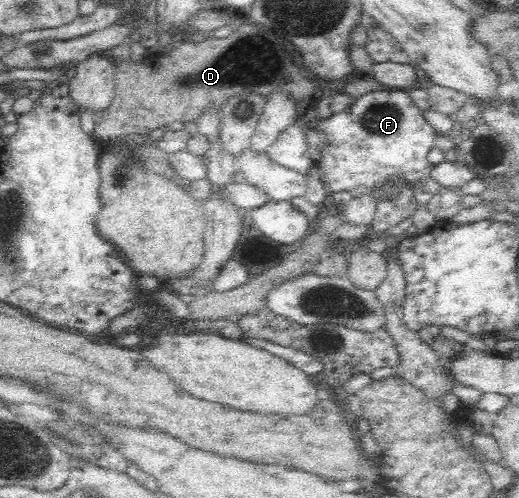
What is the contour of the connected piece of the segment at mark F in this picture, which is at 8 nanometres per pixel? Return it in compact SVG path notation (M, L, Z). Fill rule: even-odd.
M377 90L360 95L343 111L320 121L317 127L324 132L326 145L316 164L329 195L341 191L349 193L353 199L362 195L374 199L376 211L368 226L370 237L413 217L418 209L413 186L430 176L433 165L427 160L427 153L434 147L436 133L413 104L407 90ZM401 179L406 182L396 196L377 199L371 194Z

